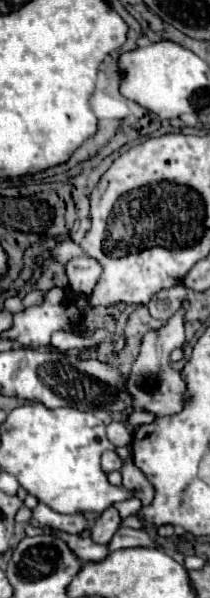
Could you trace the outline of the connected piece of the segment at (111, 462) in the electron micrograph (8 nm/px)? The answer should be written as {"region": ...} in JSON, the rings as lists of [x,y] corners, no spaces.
{"region":[[[105,451],[103,457],[101,457],[101,469],[105,473],[111,473],[111,471],[119,471],[123,465],[123,461],[119,459],[119,455],[115,451]]]}

